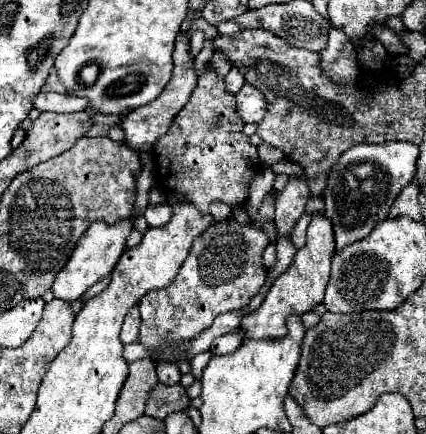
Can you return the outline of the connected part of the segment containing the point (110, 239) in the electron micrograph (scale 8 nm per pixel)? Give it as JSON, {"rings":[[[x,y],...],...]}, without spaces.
{"rings":[[[122,219],[116,225],[106,225],[106,223],[98,221],[92,227],[88,227],[88,231],[84,233],[84,237],[78,241],[76,249],[72,251],[66,267],[56,275],[56,281],[52,285],[54,297],[56,299],[62,299],[62,301],[76,301],[96,281],[100,281],[102,277],[106,277],[108,273],[112,273],[114,265],[118,263],[118,259],[120,259],[120,255],[124,251],[124,243],[126,243],[130,231],[132,231],[130,219]]]}

